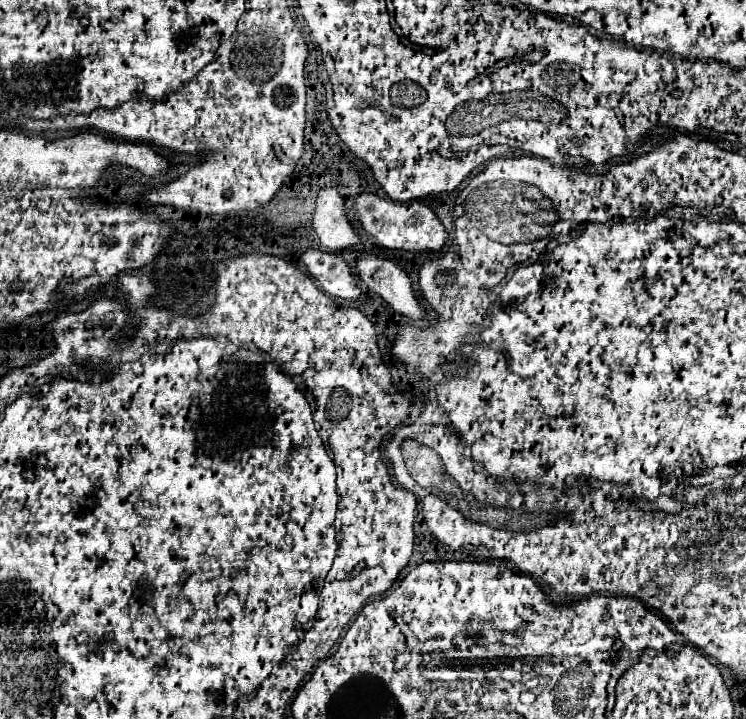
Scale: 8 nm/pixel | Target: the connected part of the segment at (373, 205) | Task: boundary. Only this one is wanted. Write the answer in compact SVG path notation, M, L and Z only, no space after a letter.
M361 193L357 197L357 219L361 227L371 233L379 245L385 249L403 249L411 253L427 253L427 251L441 251L447 241L447 231L437 219L437 215L423 203L387 203L385 199L373 193Z

